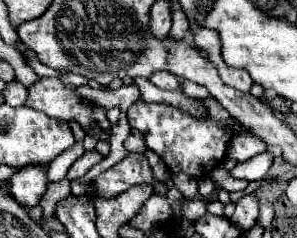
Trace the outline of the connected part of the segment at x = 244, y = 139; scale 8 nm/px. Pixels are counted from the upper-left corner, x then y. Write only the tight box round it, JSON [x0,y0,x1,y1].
[228,134,268,162]

